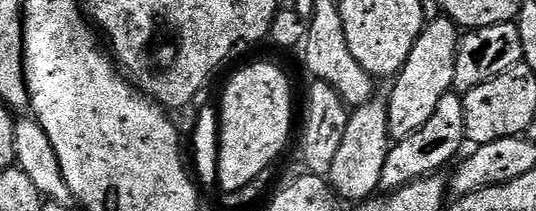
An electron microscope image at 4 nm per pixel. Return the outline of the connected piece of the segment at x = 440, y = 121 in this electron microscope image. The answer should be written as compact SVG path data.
M450 91L446 95L442 95L442 100L438 102L434 115L430 115L430 119L426 119L426 123L421 129L391 146L382 169L380 189L385 194L390 194L418 179L429 177L431 173L440 173L443 165L450 164L449 166L451 166L461 156L460 148L463 145L466 145L464 99L461 94Z

